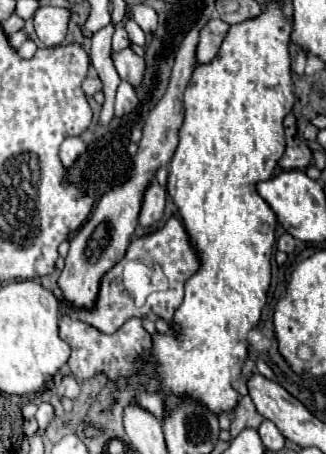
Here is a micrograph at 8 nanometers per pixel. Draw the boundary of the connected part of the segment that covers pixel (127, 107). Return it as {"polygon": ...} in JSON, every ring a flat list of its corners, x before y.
{"polygon":[[121,81,119,89,117,89,117,97,115,97,115,117,125,117,129,113,133,113,133,109,139,105,135,89,127,83]]}

